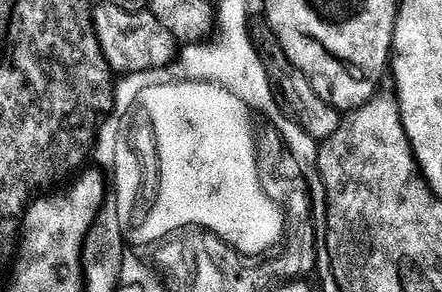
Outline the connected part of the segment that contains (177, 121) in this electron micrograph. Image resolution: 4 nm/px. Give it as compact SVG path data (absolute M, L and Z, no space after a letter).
M160 83L143 93L142 103L133 106L130 111L126 128L121 133L125 142L125 155L141 155L145 163L163 163L163 181L161 197L159 201L155 201L151 213L146 215L147 219L139 219L139 215L127 215L122 221L123 240L125 243L155 241L159 237L165 237L169 231L185 227L211 227L243 251L257 253L279 237L281 215L265 199L257 185L253 145L245 123L247 111L242 107L231 107L228 101L222 102L220 109L215 109L216 102L212 100L207 84L188 84Z

